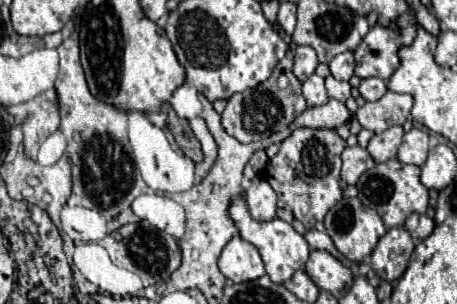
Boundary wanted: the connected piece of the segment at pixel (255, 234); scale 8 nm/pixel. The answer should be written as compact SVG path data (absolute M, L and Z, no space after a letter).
M242 197L234 199L234 203L230 205L230 217L234 219L236 227L238 227L238 233L242 235L242 239L246 239L248 243L252 243L258 251L260 251L260 257L266 265L266 273L270 275L270 279L274 283L286 283L294 271L298 269L304 269L304 263L310 255L310 249L308 249L308 243L306 239L294 231L294 227L278 217L275 217L271 221L256 221L250 217L248 213L248 207L246 207L246 201Z

